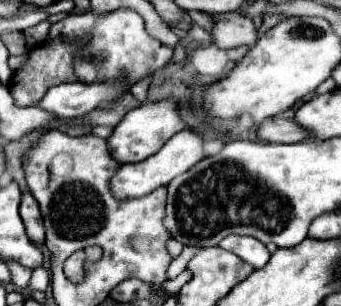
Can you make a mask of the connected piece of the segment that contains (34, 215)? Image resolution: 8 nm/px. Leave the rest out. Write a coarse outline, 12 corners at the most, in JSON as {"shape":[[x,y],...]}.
{"shape":[[27,192],[21,196],[19,214],[31,242],[45,240],[43,218],[37,200]]}

